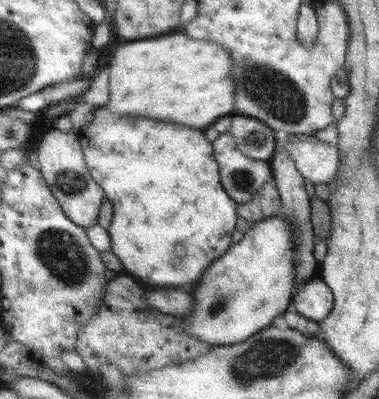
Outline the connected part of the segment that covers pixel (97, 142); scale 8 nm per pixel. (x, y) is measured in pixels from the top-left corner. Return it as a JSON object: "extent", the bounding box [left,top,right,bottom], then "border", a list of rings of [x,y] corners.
{"extent":[77,106,240,288],"border":[[[103,106],[94,111],[90,124],[77,135],[90,174],[114,206],[114,220],[108,234],[112,252],[125,266],[124,273],[140,279],[150,288],[187,288],[196,284],[208,267],[232,246],[240,211],[240,206],[221,184],[213,143],[206,138],[205,129],[138,115],[118,116]]]}

